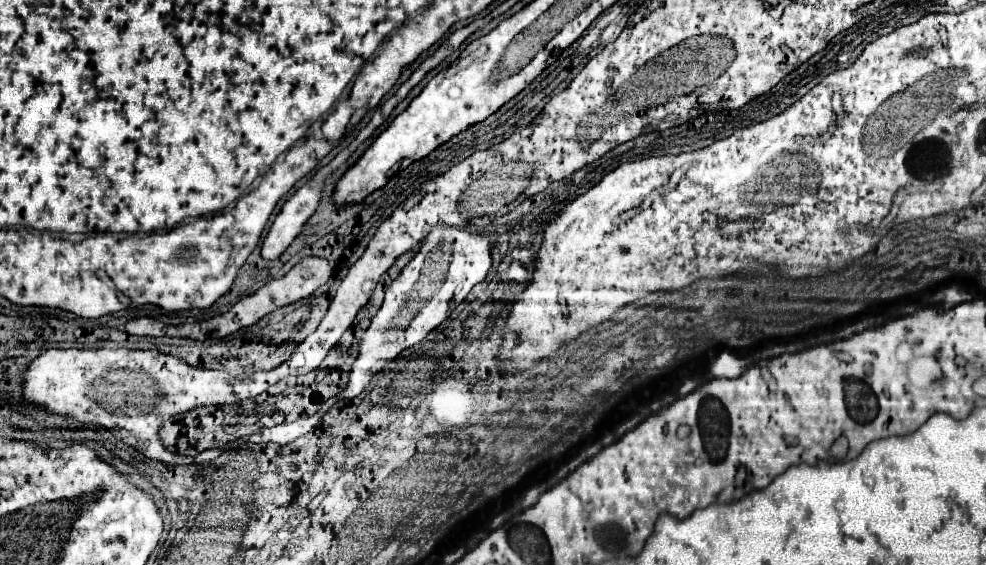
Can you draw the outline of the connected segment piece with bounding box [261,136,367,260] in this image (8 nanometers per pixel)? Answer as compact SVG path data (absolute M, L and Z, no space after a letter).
M357 136L347 148L343 148L343 150L337 154L337 158L335 158L333 162L329 162L327 166L323 166L323 168L321 168L321 170L319 170L305 186L301 186L301 188L299 188L299 190L283 204L281 212L277 214L277 218L275 218L275 222L273 222L273 226L271 226L271 230L269 230L269 234L265 236L263 246L261 246L261 256L263 256L265 260L277 260L277 258L289 248L289 244L301 234L301 230L305 228L307 220L315 214L315 210L317 210L317 206L319 206L319 202L321 202L321 194L323 194L323 188L325 188L325 176L333 174L343 162L347 162L347 158L357 150L357 146L359 146L363 140L367 140L367 138Z

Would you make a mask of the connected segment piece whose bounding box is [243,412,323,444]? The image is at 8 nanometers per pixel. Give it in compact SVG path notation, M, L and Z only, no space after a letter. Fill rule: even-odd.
M317 412L315 416L291 422L291 424L279 424L275 428L267 428L267 436L245 436L243 440L249 442L277 442L277 444L289 444L295 438L299 438L301 434L313 430L317 426L317 422L321 420L323 412Z

